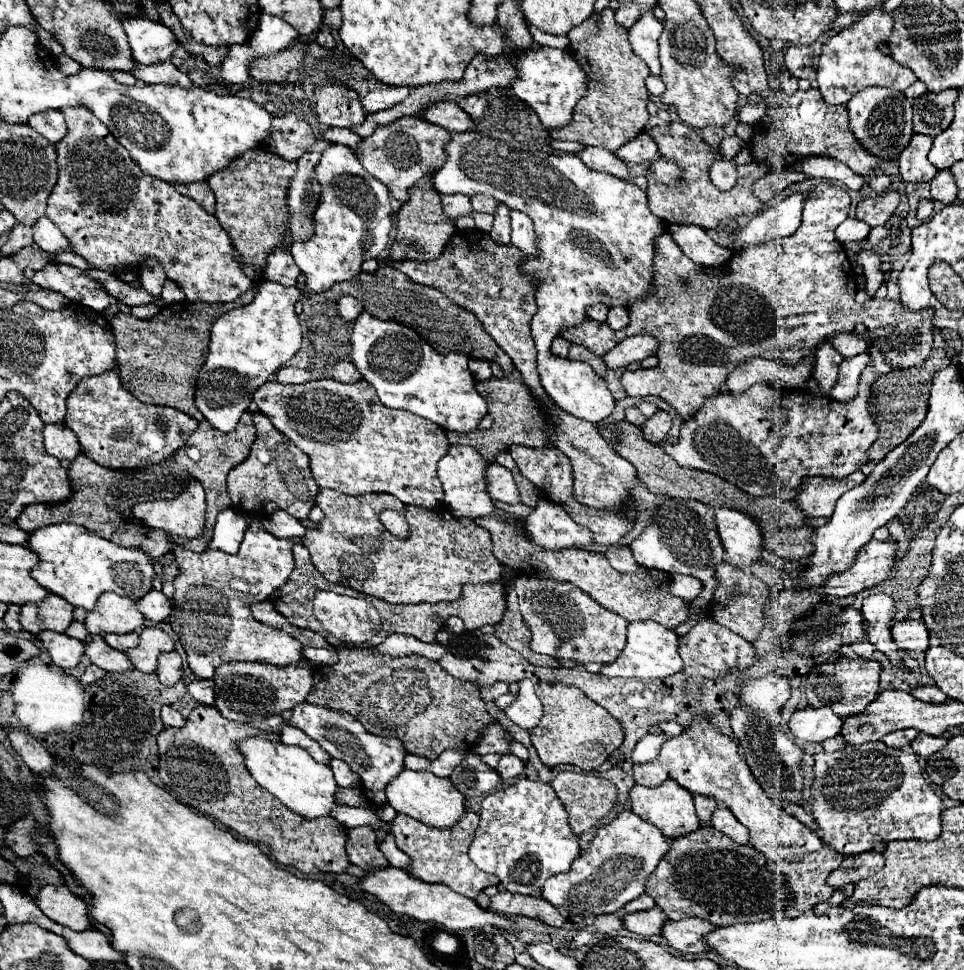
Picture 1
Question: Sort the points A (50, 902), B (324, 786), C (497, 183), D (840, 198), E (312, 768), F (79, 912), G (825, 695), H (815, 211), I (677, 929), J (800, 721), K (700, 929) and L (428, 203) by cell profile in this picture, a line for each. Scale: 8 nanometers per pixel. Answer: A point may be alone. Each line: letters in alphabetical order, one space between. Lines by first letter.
A F
B E
C
D H
G
I K
J
L

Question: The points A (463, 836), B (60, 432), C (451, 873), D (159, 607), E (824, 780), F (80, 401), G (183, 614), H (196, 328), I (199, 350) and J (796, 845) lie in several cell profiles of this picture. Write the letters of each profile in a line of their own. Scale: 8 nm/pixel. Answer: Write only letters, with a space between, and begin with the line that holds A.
A C
B
D
E
F
G
H I
J

